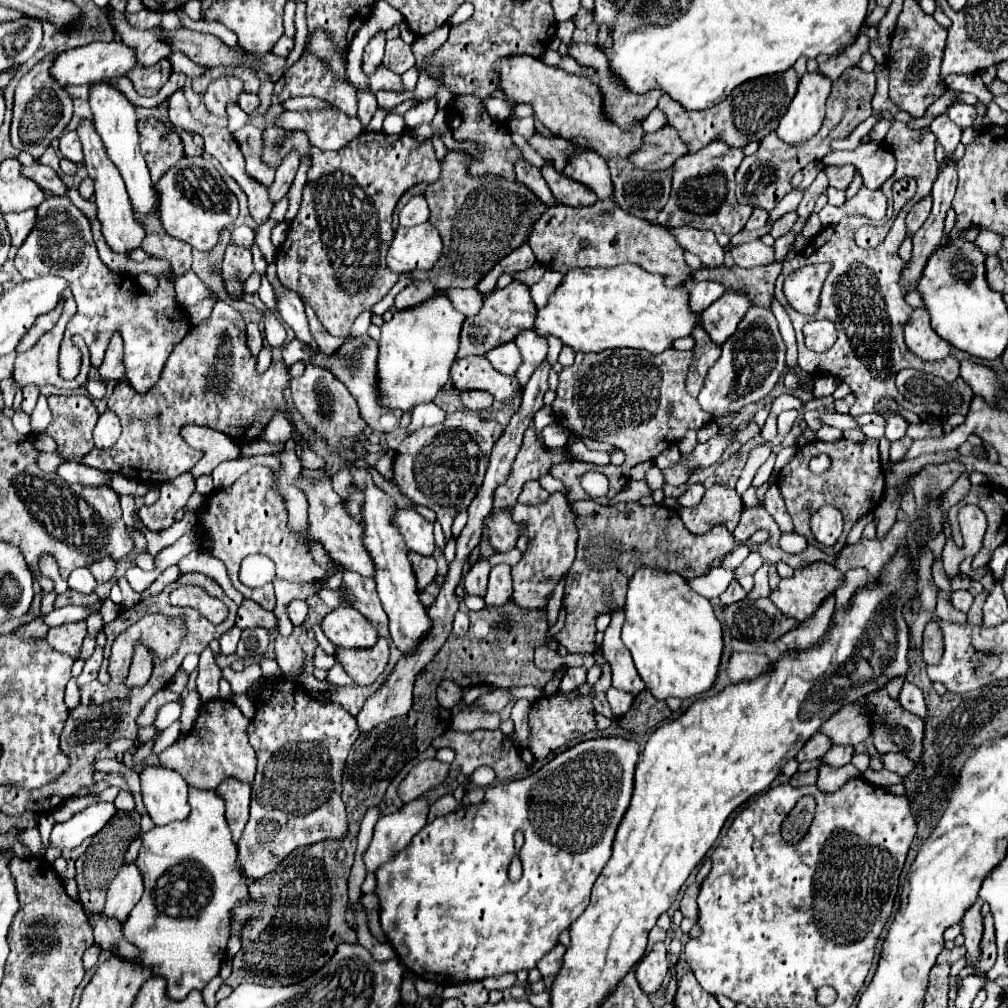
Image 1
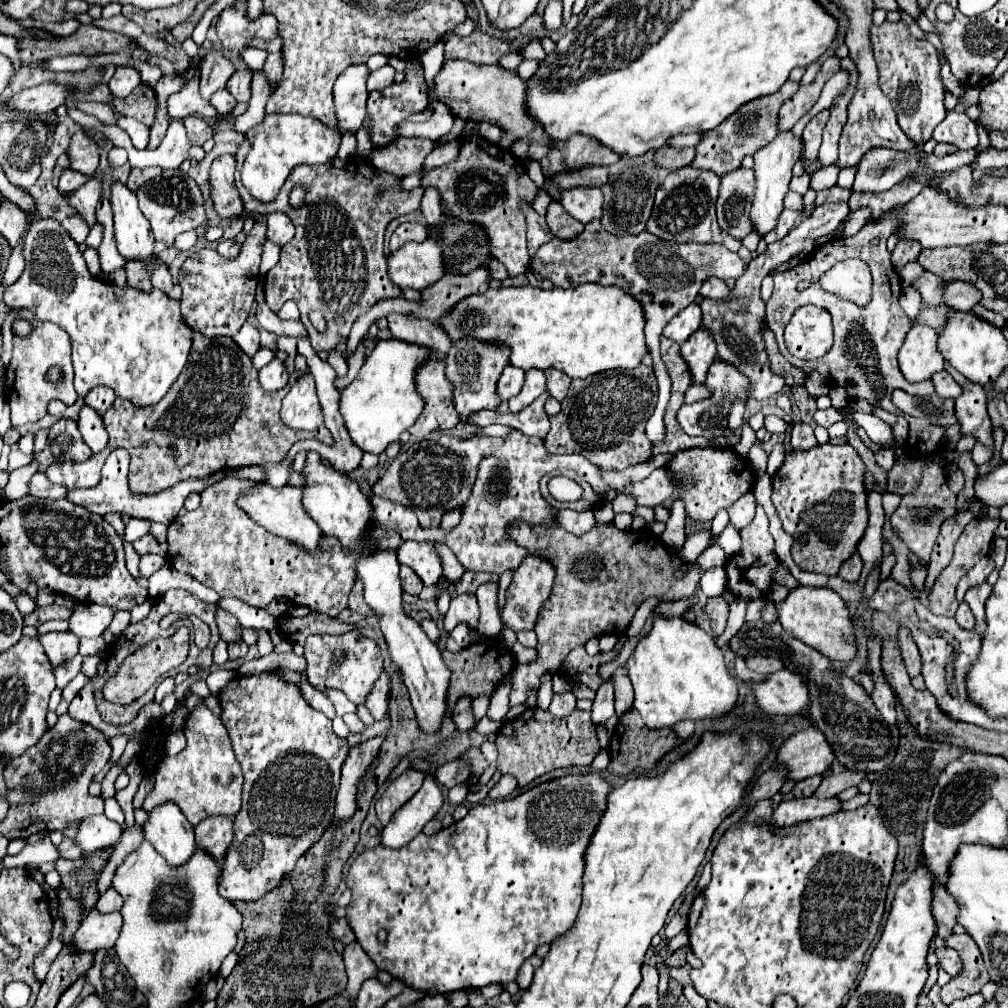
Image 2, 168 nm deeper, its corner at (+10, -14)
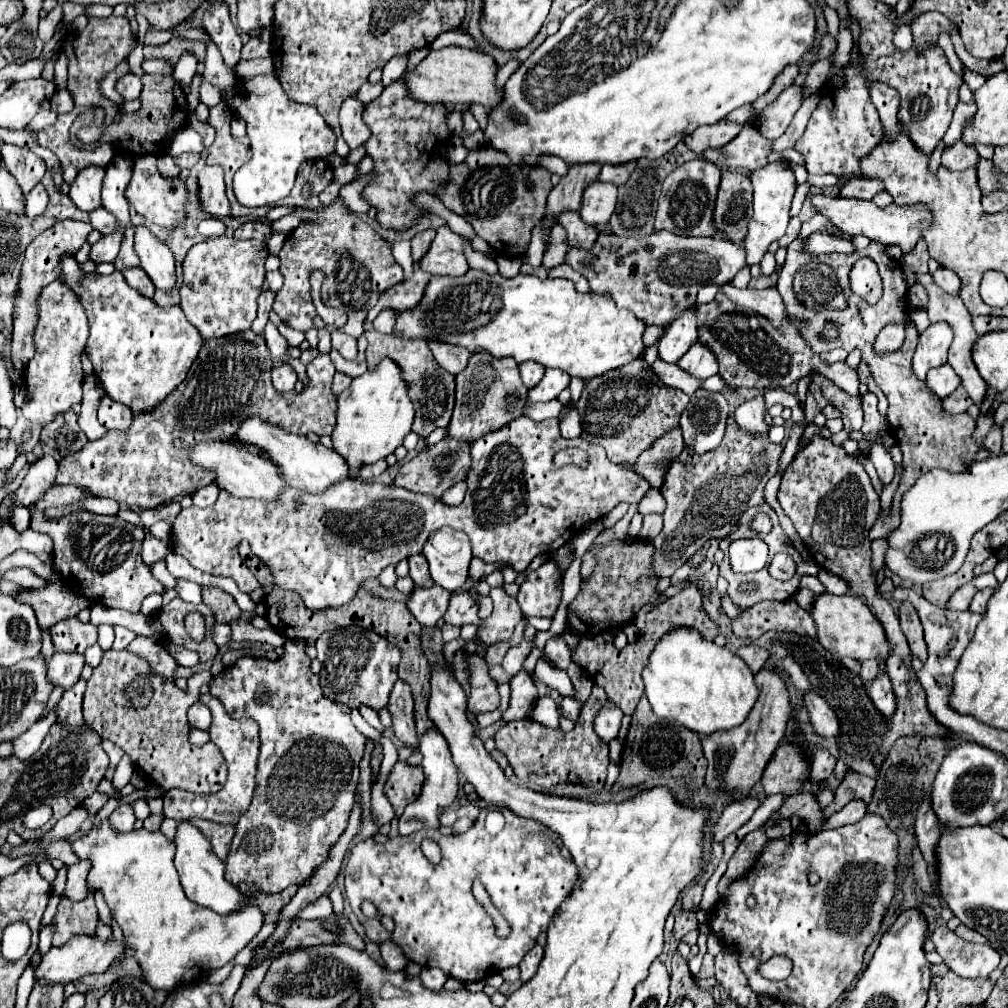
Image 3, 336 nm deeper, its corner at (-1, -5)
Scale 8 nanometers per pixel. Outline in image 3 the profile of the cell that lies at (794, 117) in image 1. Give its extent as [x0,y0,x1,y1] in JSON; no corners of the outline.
[743,159,797,265]

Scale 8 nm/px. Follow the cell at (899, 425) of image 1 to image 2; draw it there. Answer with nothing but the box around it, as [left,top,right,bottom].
[874,450,894,470]

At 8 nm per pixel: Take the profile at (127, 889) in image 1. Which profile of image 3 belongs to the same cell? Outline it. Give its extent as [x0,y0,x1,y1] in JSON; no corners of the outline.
[35,935,125,983]

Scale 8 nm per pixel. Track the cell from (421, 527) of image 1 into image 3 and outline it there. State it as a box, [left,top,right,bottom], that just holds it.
[423,527,471,591]

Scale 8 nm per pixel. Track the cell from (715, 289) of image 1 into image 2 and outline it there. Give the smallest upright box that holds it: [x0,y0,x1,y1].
[664,302,702,342]

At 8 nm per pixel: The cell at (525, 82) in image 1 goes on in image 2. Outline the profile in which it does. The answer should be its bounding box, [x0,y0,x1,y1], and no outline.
[426,60,548,144]

